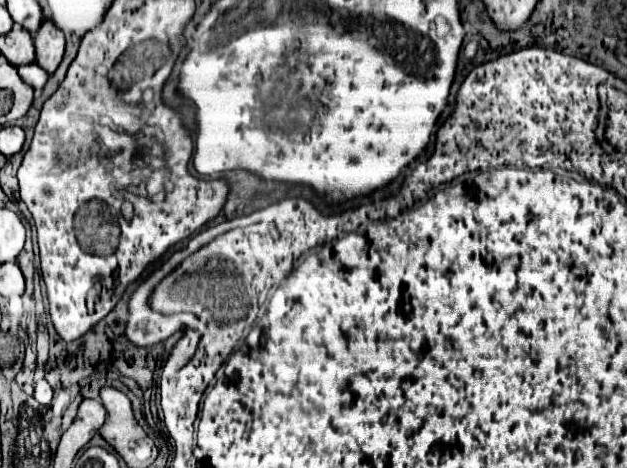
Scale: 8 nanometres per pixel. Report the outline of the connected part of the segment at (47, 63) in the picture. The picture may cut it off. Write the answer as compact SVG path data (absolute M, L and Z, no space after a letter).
M43 21L41 29L35 35L35 53L37 53L35 63L49 75L53 75L63 59L63 51L65 37L61 35L61 31L57 31L57 27L53 27L53 23Z

